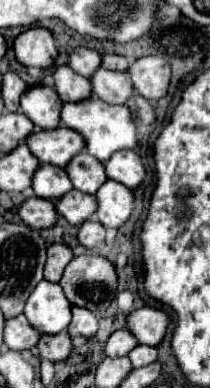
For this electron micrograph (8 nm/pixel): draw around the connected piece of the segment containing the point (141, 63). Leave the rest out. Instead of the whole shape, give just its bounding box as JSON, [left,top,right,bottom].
[126,57,170,101]

